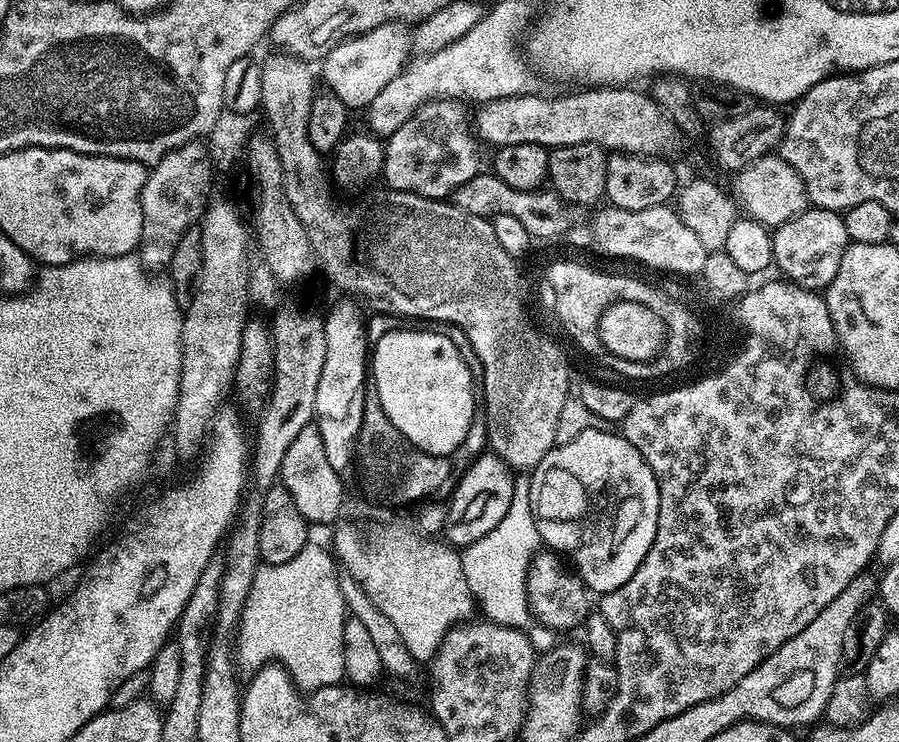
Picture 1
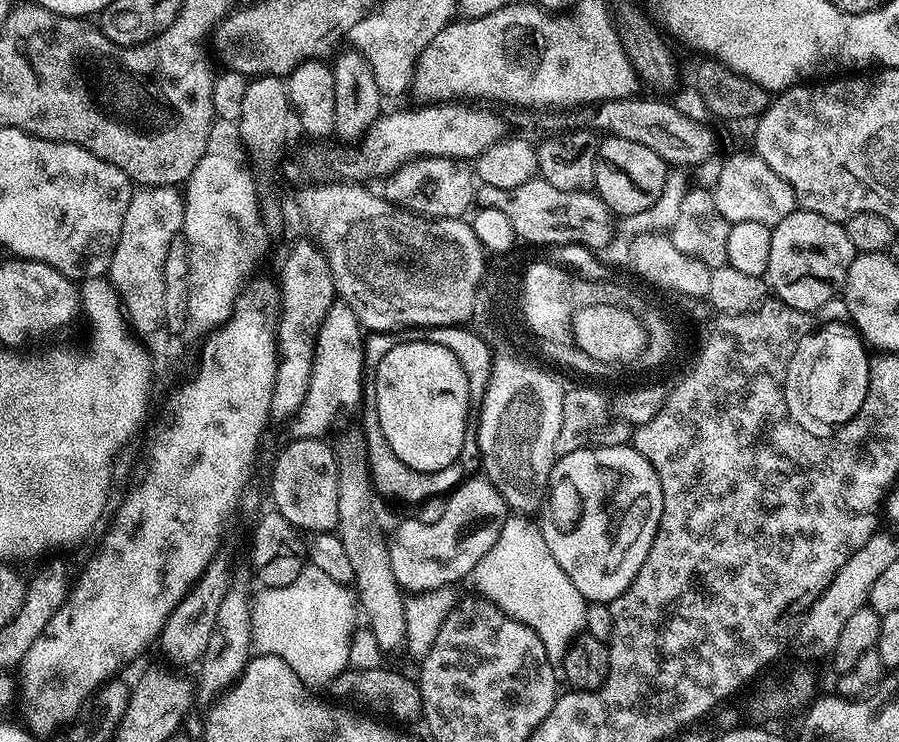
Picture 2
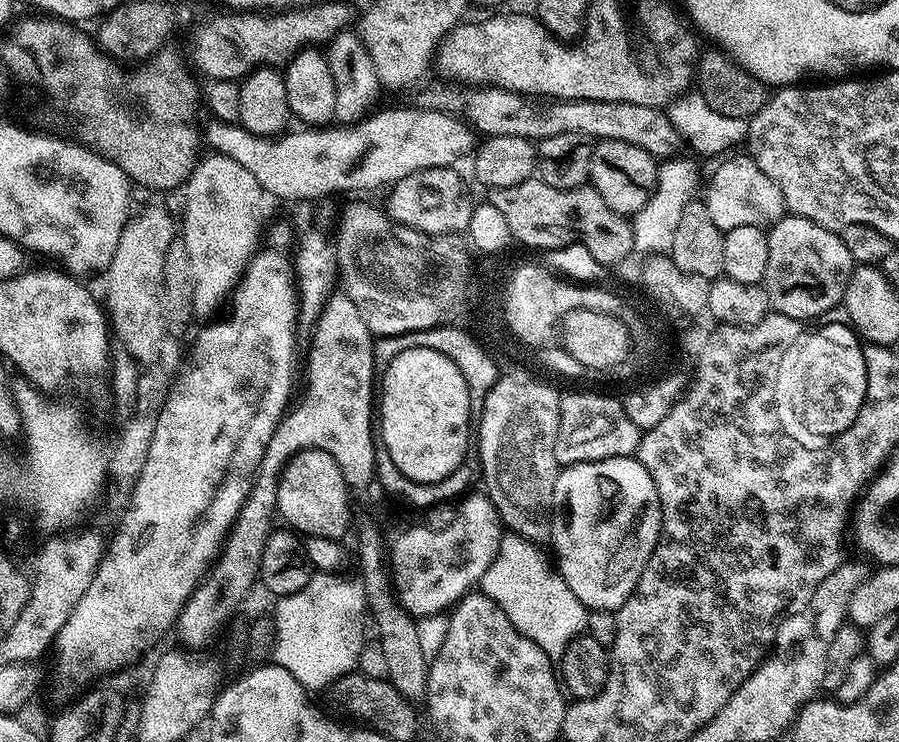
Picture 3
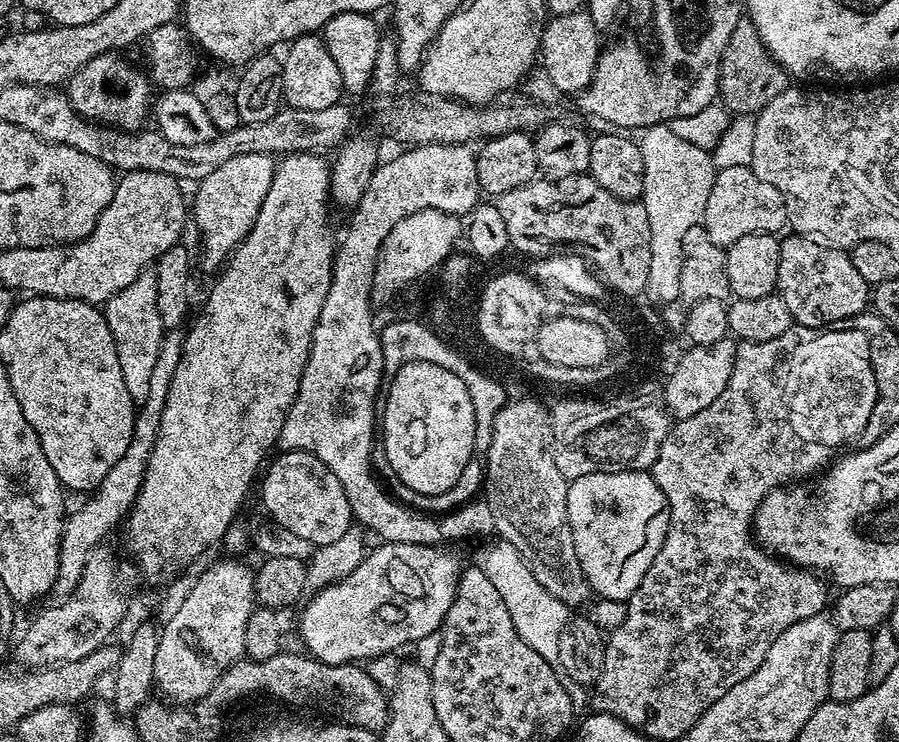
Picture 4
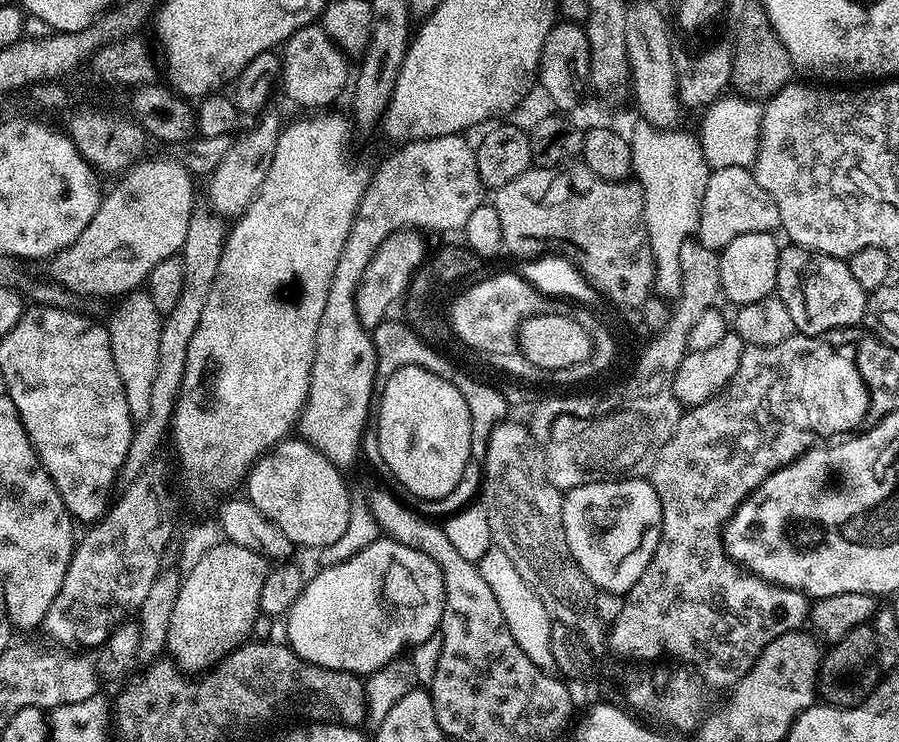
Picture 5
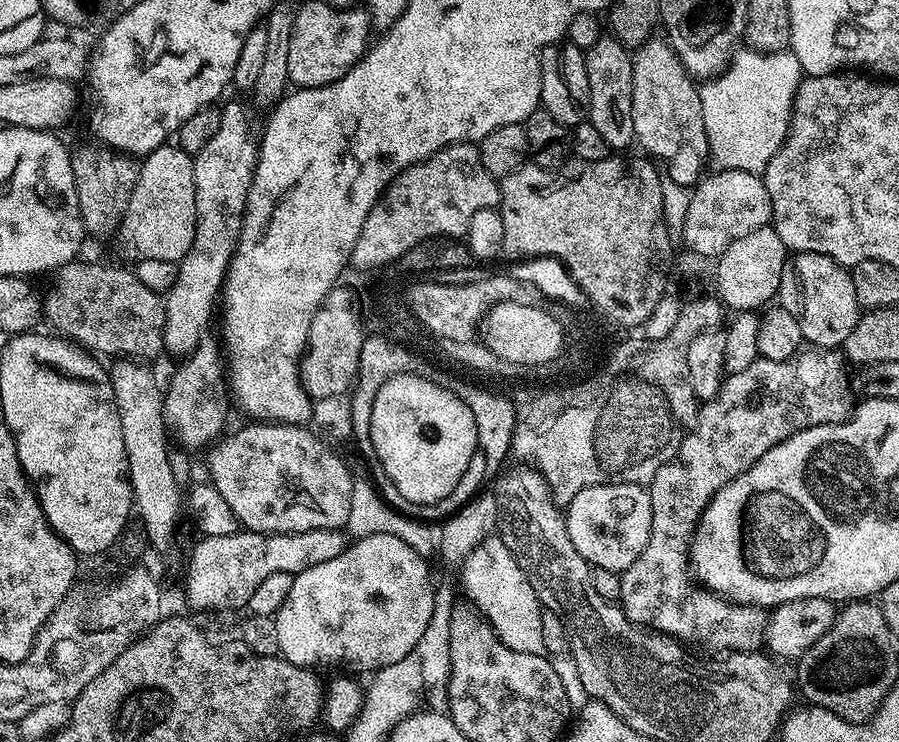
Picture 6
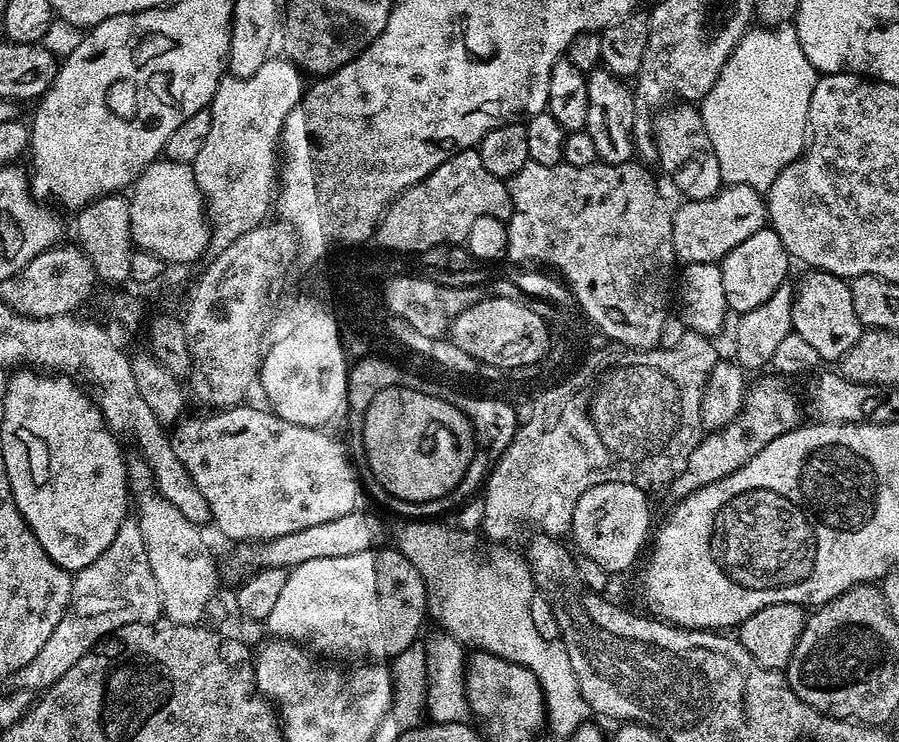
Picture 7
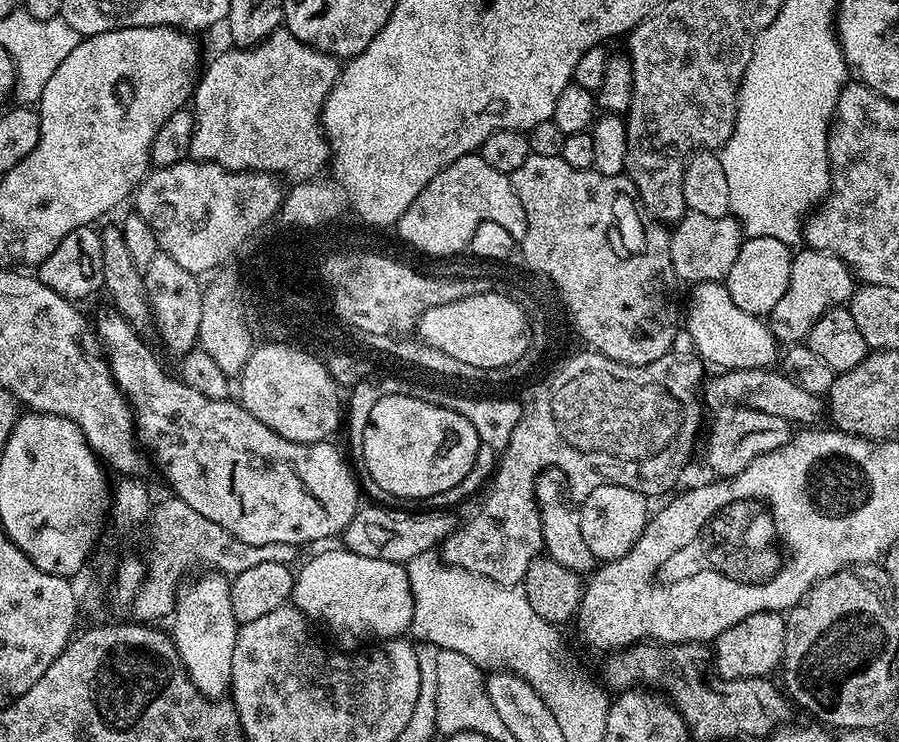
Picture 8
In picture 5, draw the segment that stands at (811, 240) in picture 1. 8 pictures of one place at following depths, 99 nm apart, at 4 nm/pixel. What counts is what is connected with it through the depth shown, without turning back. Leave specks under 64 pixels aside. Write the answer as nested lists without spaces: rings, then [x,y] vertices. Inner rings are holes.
[[[781,247],[775,295],[790,310],[796,332],[814,337],[823,337],[824,332],[835,328],[850,327],[865,319],[868,310],[868,293],[850,274],[847,259],[811,252],[808,248]]]

